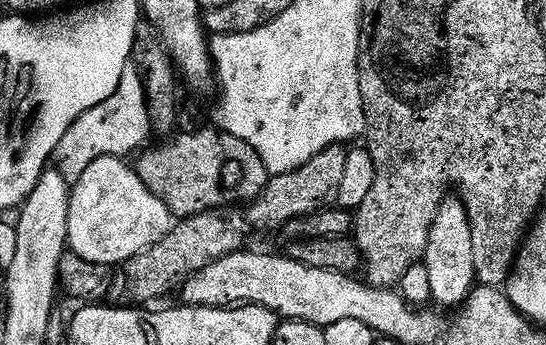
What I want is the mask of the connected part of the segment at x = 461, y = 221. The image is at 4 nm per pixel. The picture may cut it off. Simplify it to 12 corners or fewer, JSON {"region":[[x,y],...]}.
{"region":[[459,198],[438,209],[422,262],[431,302],[459,308],[477,286]]}

